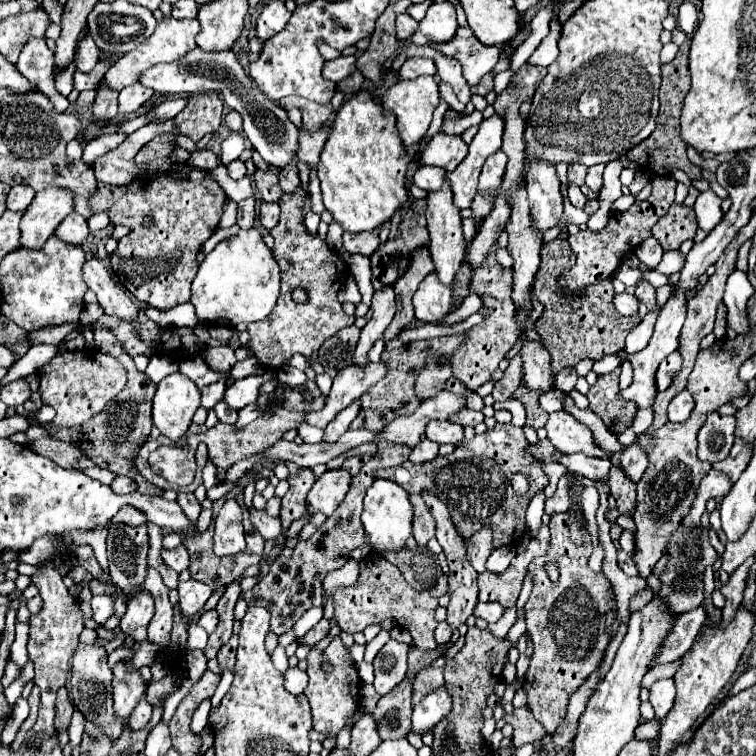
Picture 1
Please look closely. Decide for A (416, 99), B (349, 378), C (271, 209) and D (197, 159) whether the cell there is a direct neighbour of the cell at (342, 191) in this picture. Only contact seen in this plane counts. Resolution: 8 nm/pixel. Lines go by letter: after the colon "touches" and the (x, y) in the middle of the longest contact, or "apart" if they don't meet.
A: touches (395, 124)
B: apart
C: apart
D: apart

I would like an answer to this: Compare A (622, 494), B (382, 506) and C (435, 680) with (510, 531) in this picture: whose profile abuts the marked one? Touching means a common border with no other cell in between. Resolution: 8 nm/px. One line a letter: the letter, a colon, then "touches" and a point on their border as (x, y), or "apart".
A: apart
B: touches (396, 483)
C: apart

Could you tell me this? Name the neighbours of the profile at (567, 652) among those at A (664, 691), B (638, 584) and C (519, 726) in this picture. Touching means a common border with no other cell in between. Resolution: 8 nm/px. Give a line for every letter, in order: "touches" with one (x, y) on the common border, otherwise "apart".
A: apart
B: touches (609, 582)
C: touches (537, 721)

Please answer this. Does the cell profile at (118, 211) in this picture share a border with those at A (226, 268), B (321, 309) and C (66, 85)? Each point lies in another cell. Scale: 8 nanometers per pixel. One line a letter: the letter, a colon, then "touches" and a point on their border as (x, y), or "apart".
A: touches (192, 282)
B: apart
C: apart

